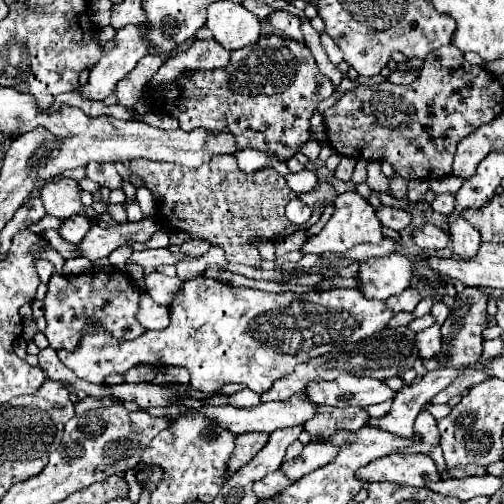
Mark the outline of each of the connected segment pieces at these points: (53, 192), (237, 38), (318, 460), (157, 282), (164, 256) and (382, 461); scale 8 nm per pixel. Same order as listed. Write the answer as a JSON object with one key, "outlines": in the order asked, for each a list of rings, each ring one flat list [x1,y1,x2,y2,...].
{"outlines":[[[62,177,56,183,46,183,42,187,40,199,44,203,46,213,62,221,62,219,70,219,72,215,78,215,84,211,78,191,80,187,74,179]],[[210,3,206,27,214,33,216,41,228,51,254,45,260,39,260,19,240,3]],[[308,443,304,447,304,451,296,459,282,463,280,471,288,479,298,481,302,475,330,463,336,457,336,453,338,453,338,449,334,445,330,445,330,443]],[[154,271,152,275,144,277,144,283,146,283,146,291,158,305,170,307,170,303,174,301,174,295,178,295,178,291,182,291,184,281,180,277,166,277,166,275]],[[144,249,144,251,136,251,132,253,132,257,128,261,134,261,142,267,166,267,166,265,176,265,178,261,184,261,184,259,198,259,198,257,190,257,182,251,174,253,170,249]],[[386,455,380,457,366,467,358,469,358,477,374,483,374,481,392,481,400,485,422,487,430,481,438,481,440,473,430,455]]]}

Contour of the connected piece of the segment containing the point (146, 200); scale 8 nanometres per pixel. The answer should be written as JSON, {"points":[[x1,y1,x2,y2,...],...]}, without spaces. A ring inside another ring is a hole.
{"points":[[138,187,136,199,145,217,156,214,156,202,152,198,151,192,145,187]]}

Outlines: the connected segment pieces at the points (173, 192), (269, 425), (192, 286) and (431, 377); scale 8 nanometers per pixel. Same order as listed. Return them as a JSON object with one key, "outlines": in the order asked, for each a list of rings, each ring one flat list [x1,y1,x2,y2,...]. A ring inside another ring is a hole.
{"outlines":[[[218,155,210,163,204,163,198,169,180,167,174,163,154,163,148,159,136,159,130,163,132,173,144,179,146,187,158,195,158,217,170,229,188,231,198,239,206,239,212,245,220,245,226,253,230,263,242,265,258,265,260,255,258,249,250,245,254,237,260,239,276,239,286,237,294,229,308,229,308,225,292,225,286,215,284,207,290,199,298,197,312,209,310,225,314,225,324,213,324,199,336,199,336,191,330,183,318,181,318,187,310,193,296,193,292,191,284,177,278,175,272,167,258,169,254,173,244,173,234,155]],[[292,395,288,401,278,401,278,403,260,403,256,407,202,407,202,409,190,409,190,411,200,411,210,419,216,419,216,423,234,435,246,433,246,431,266,431,272,433,276,429,286,429,286,427,296,427,304,425,308,419,312,419,318,413,318,405,310,401,308,395]],[[196,277,186,281,184,291,176,297,170,307,170,325,162,331,146,331,142,337,132,341,118,341,106,333,100,325,90,325,76,351,60,349,60,361,80,379,92,383,104,383,112,373,126,373,138,363,148,363,154,367,162,365,182,365,190,371,190,385,196,391,212,393,228,383,244,383,258,395,266,393,274,381,290,375,296,365,306,359,344,347,346,343,356,343,388,327,394,313,386,303,378,299,366,299,358,289,332,289,332,291,312,291,312,293,268,293,248,287,224,285,210,277]],[[438,369,430,371,422,377,422,381,412,383,396,393,394,405,388,415,380,419,370,419,370,425,386,429,390,433,410,437,414,433,414,419,424,409,424,405,438,395,442,389,446,389,464,369]]]}

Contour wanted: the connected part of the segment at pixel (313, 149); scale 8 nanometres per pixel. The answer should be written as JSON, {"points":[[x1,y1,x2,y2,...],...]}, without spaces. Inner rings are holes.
{"points":[[310,141,310,143,304,143,304,145,302,145,300,153,304,153,306,157,310,157,310,163,306,165,308,169,314,169,314,161,316,161,316,157,318,157,321,147,322,145,318,143,318,141]]}

